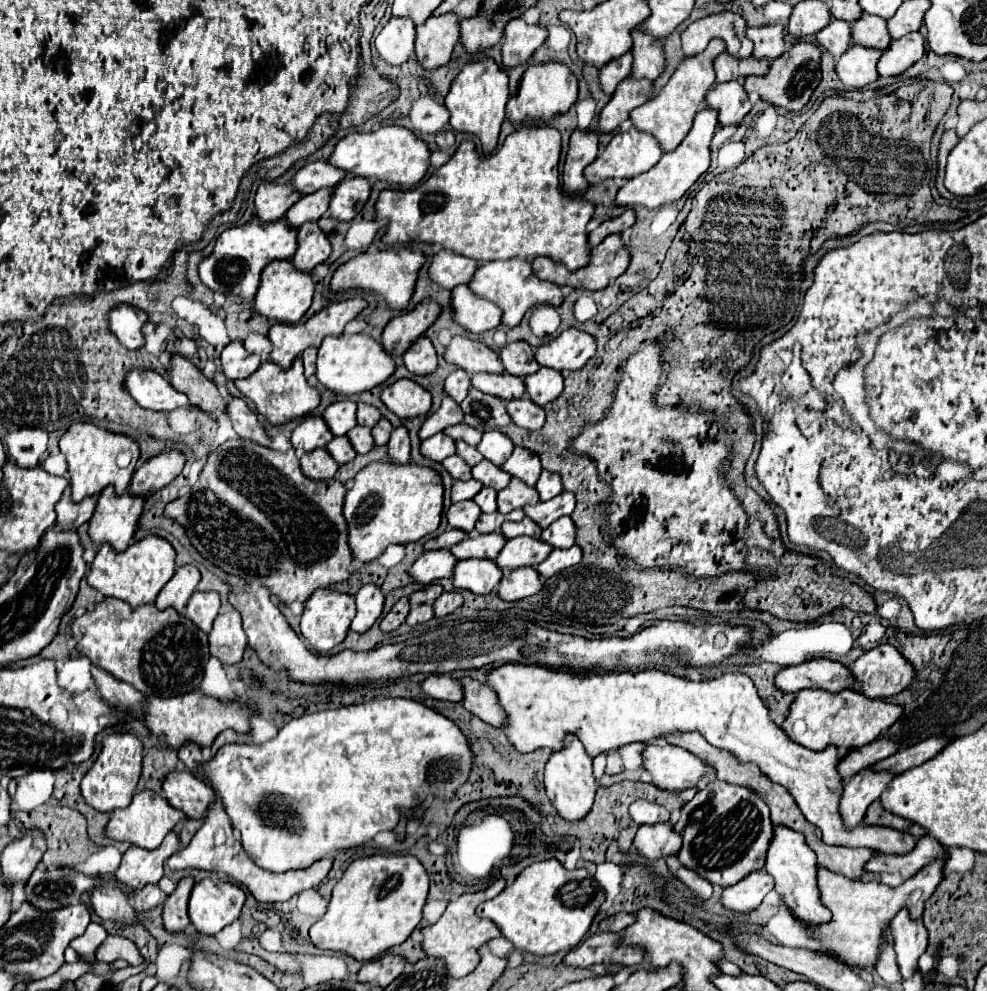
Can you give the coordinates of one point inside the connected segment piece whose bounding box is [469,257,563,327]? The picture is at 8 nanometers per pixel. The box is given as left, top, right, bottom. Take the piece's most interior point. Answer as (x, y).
(510, 284)

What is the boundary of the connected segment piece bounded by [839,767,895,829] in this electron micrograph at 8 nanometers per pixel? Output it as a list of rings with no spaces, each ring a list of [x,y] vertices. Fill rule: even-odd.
[[[867,767],[845,783],[839,809],[849,829],[857,827],[863,821],[867,807],[881,797],[893,777],[895,775],[891,771],[873,771],[873,767]]]

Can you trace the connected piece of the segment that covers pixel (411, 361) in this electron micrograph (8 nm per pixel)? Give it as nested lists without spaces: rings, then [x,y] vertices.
[[[419,337],[403,355],[405,367],[413,375],[429,375],[437,369],[437,353],[427,337]]]

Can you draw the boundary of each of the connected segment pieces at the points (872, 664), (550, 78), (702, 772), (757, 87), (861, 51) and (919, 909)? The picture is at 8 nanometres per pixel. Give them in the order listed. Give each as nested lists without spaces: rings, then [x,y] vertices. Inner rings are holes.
[[[887,643],[863,653],[849,671],[855,679],[851,689],[867,695],[869,699],[897,695],[909,687],[915,677],[907,659]]]
[[[539,63],[531,65],[519,85],[519,93],[509,99],[507,115],[511,121],[525,121],[525,119],[541,119],[549,121],[557,115],[569,111],[569,107],[577,101],[577,77],[563,65],[563,63]]]
[[[647,745],[647,749],[643,751],[643,761],[645,761],[645,769],[651,773],[651,781],[653,785],[657,785],[659,789],[665,791],[681,791],[681,789],[697,789],[697,783],[705,777],[715,773],[713,767],[709,763],[705,763],[703,759],[697,759],[693,753],[675,747],[675,745]]]
[[[801,41],[801,43],[793,45],[787,53],[783,53],[779,59],[771,61],[767,75],[747,77],[745,79],[745,91],[757,93],[761,99],[771,101],[779,109],[801,111],[809,103],[819,81],[821,81],[821,51],[815,43]]]
[[[851,45],[837,61],[839,79],[851,89],[861,89],[861,87],[873,83],[879,77],[877,61],[879,61],[881,53],[883,51],[869,49],[863,45]]]
[[[937,859],[895,889],[891,889],[879,881],[869,881],[869,883],[851,881],[847,877],[831,873],[829,869],[819,867],[817,877],[819,877],[821,903],[833,911],[833,921],[825,923],[821,927],[807,929],[807,935],[819,939],[821,945],[825,949],[829,949],[831,955],[843,957],[855,967],[873,969],[873,963],[877,961],[881,945],[883,945],[883,931],[885,931],[887,923],[895,917],[895,913],[901,907],[909,909],[911,919],[921,919],[925,901],[933,895],[933,891],[937,889],[937,885],[943,879],[943,865],[945,865],[945,859]]]

